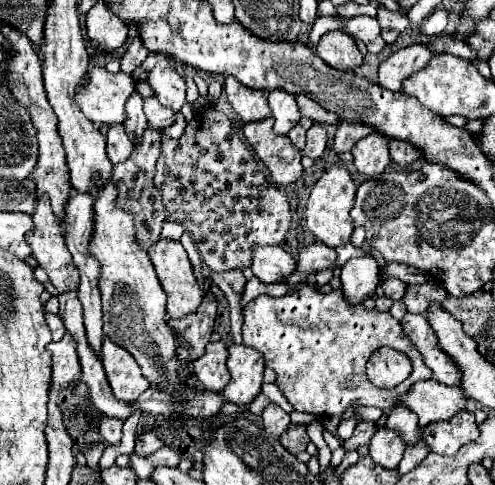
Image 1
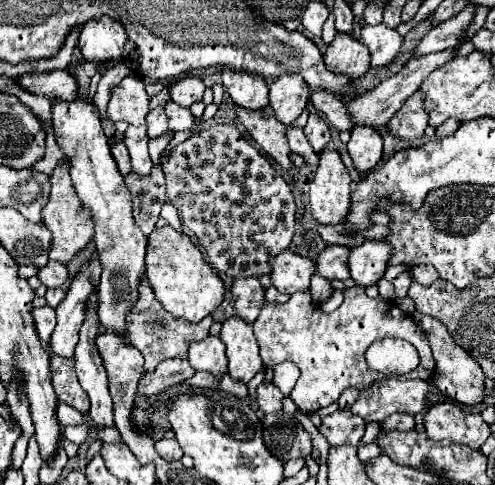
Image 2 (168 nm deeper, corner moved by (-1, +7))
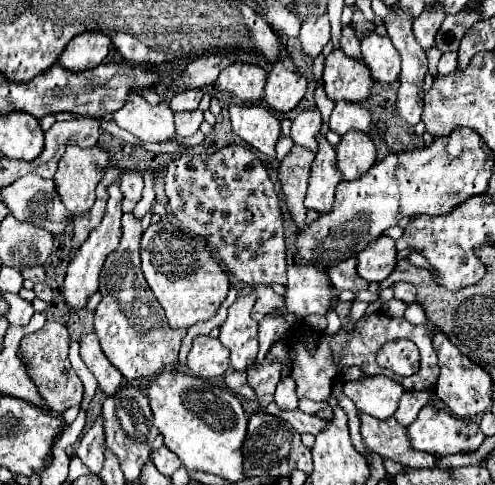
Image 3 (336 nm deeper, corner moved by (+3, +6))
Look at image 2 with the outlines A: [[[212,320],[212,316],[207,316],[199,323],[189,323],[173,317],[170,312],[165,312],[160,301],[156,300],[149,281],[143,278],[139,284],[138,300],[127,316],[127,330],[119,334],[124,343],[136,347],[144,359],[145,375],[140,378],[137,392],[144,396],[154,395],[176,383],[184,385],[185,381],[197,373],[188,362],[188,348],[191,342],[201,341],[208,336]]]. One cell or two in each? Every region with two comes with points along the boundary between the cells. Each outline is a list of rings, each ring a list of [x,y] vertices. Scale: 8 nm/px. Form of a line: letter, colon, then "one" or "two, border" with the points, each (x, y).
A: two, border (186, 358), (167, 358), (161, 361), (151, 372), (145, 374)

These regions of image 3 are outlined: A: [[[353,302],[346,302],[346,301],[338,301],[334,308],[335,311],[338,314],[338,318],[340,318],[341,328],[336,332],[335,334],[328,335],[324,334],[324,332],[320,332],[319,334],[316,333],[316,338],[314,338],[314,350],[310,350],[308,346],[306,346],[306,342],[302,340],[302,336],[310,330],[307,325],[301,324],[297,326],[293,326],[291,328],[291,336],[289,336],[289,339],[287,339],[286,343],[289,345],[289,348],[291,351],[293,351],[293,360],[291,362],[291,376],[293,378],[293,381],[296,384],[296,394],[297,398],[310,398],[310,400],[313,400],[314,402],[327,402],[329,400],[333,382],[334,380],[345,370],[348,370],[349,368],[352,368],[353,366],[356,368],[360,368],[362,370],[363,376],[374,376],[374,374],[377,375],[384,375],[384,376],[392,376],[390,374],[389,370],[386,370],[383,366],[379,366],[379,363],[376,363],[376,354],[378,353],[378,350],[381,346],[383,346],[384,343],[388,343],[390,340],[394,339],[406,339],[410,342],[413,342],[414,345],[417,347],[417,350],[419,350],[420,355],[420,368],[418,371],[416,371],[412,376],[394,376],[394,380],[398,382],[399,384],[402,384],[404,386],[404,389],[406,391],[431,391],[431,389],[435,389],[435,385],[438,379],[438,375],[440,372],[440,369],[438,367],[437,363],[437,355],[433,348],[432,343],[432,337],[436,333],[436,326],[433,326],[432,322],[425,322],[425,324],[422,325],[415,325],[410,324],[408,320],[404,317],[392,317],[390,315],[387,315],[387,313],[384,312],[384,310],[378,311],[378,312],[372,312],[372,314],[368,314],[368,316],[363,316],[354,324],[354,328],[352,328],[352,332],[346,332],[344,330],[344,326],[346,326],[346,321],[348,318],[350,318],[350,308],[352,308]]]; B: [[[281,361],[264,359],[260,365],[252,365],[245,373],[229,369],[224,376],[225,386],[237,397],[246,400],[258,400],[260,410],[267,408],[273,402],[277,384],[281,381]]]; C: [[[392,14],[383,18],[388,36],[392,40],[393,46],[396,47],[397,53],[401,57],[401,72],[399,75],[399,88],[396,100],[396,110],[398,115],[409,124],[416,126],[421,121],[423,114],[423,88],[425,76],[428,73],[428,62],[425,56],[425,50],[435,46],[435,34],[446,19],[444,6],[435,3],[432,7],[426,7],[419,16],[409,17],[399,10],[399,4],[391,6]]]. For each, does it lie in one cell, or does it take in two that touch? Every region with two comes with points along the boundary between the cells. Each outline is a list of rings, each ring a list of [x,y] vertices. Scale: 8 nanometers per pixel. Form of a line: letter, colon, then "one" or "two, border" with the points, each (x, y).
A: one
B: two, border (245, 373), (247, 384), (256, 399)
C: two, border (414, 17), (412, 21), (413, 35), (415, 40), (425, 49)

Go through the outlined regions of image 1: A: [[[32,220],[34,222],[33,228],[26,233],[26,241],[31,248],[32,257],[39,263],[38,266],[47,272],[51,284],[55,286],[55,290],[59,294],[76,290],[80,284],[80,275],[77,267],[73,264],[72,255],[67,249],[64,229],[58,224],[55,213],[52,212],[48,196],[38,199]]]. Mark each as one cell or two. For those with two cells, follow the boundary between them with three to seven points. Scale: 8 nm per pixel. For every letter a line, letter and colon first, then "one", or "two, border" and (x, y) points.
A: one

